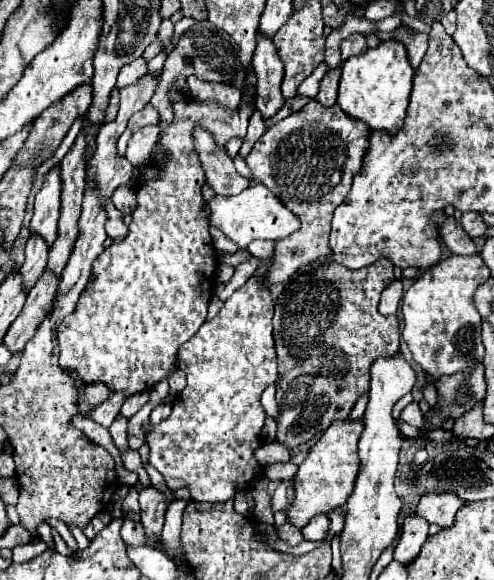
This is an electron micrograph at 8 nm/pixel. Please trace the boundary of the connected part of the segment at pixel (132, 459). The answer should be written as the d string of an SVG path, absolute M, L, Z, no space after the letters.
M127 448L127 450L119 452L119 454L121 454L121 460L123 460L123 466L125 466L127 470L137 472L137 474L139 474L141 484L143 484L143 486L147 486L149 476L147 476L147 472L145 472L145 468L143 468L143 462L141 462L139 452L137 452L137 450L133 450L133 448Z

